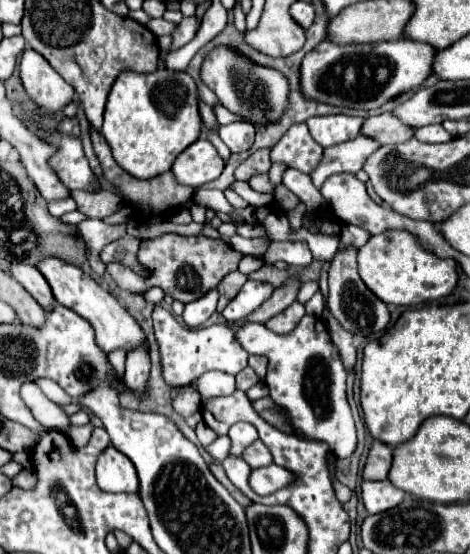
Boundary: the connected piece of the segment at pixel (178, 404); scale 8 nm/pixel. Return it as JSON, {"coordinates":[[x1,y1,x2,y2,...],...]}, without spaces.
{"coordinates":[[185,388,175,400,173,400,173,408,177,414,181,414,183,418,193,416,201,406,201,398,197,392,193,392,193,388]]}

